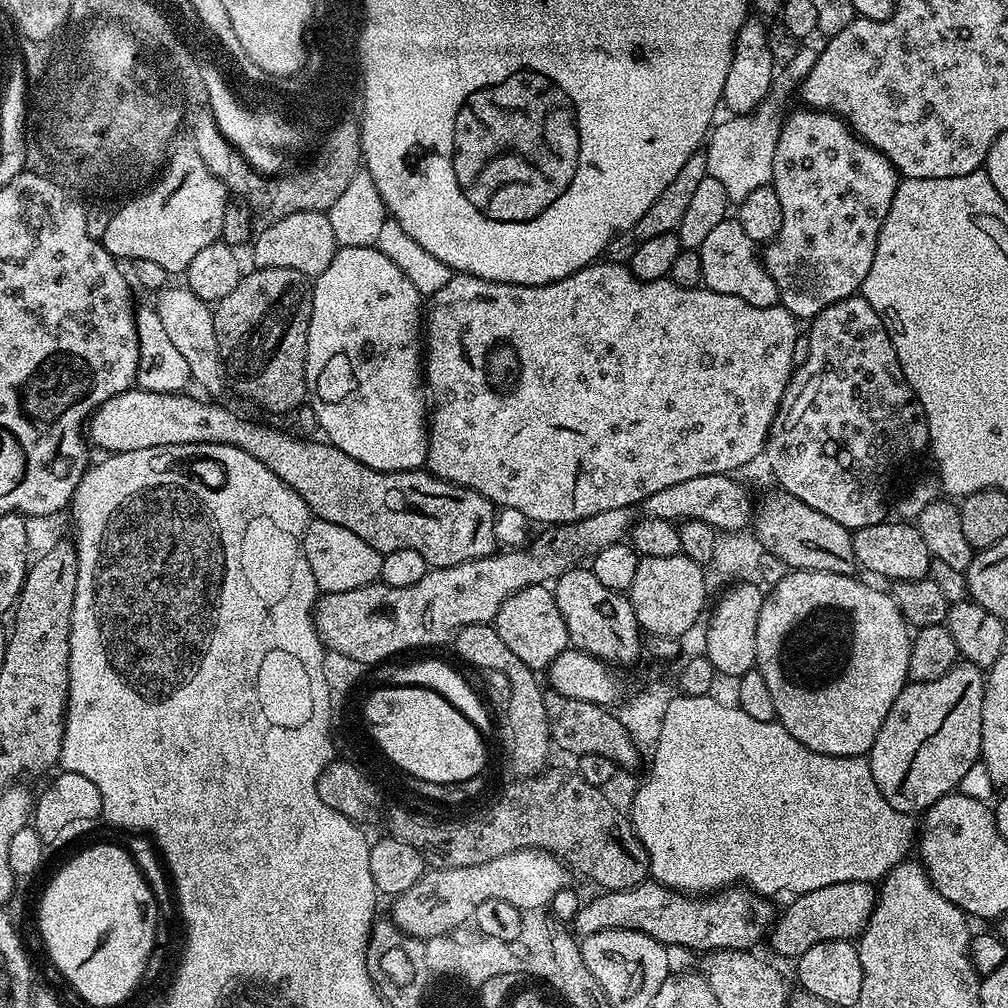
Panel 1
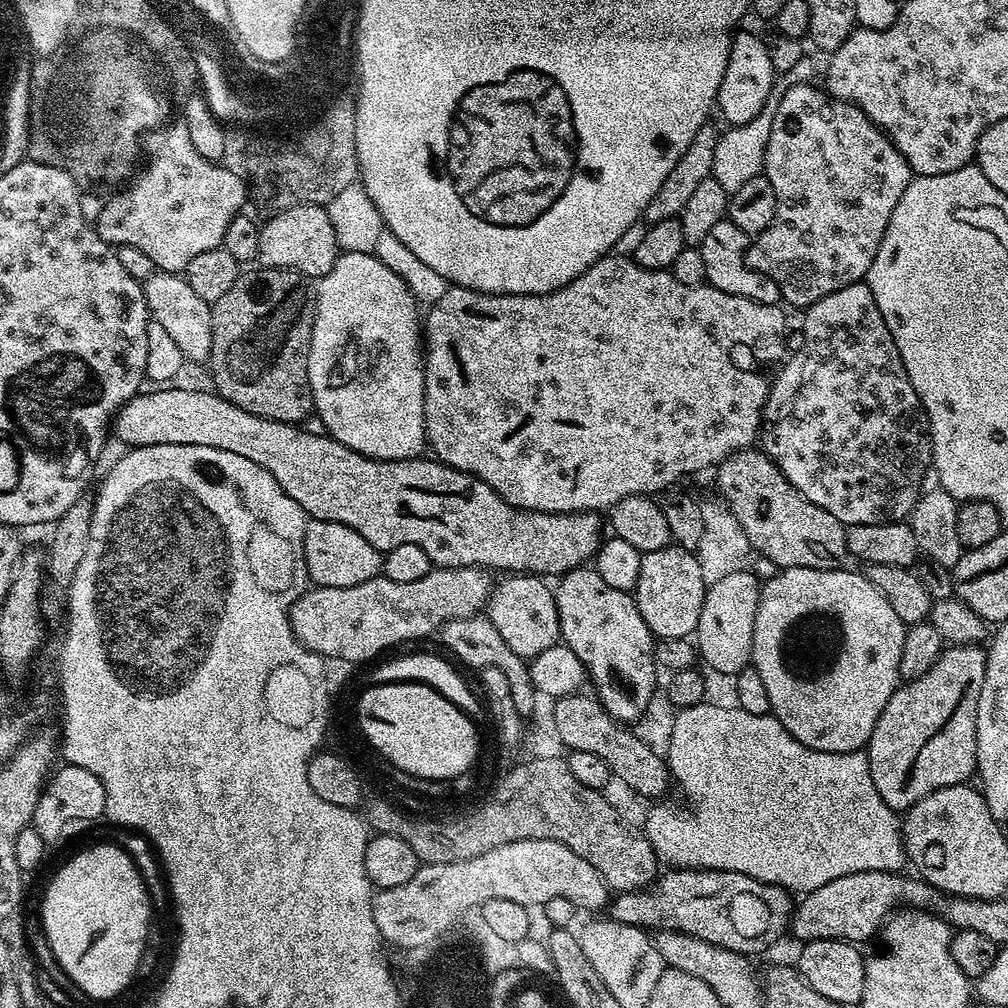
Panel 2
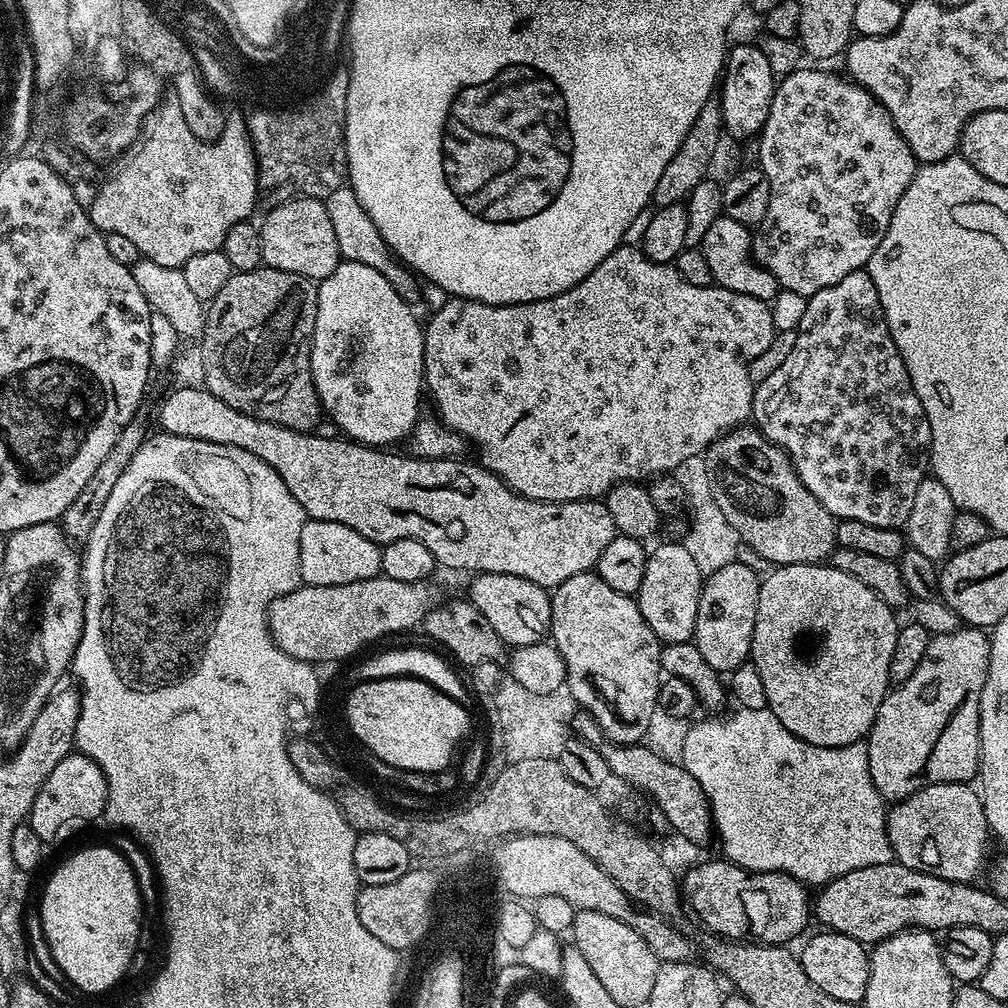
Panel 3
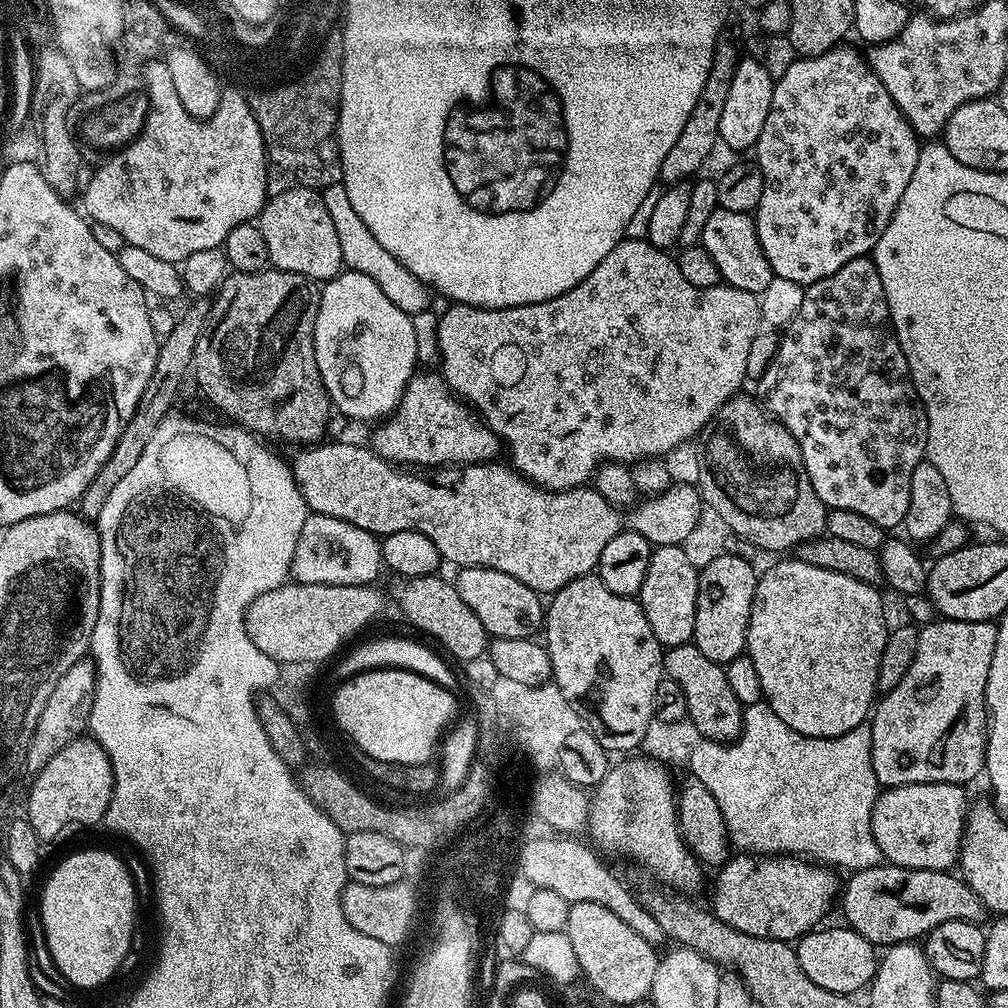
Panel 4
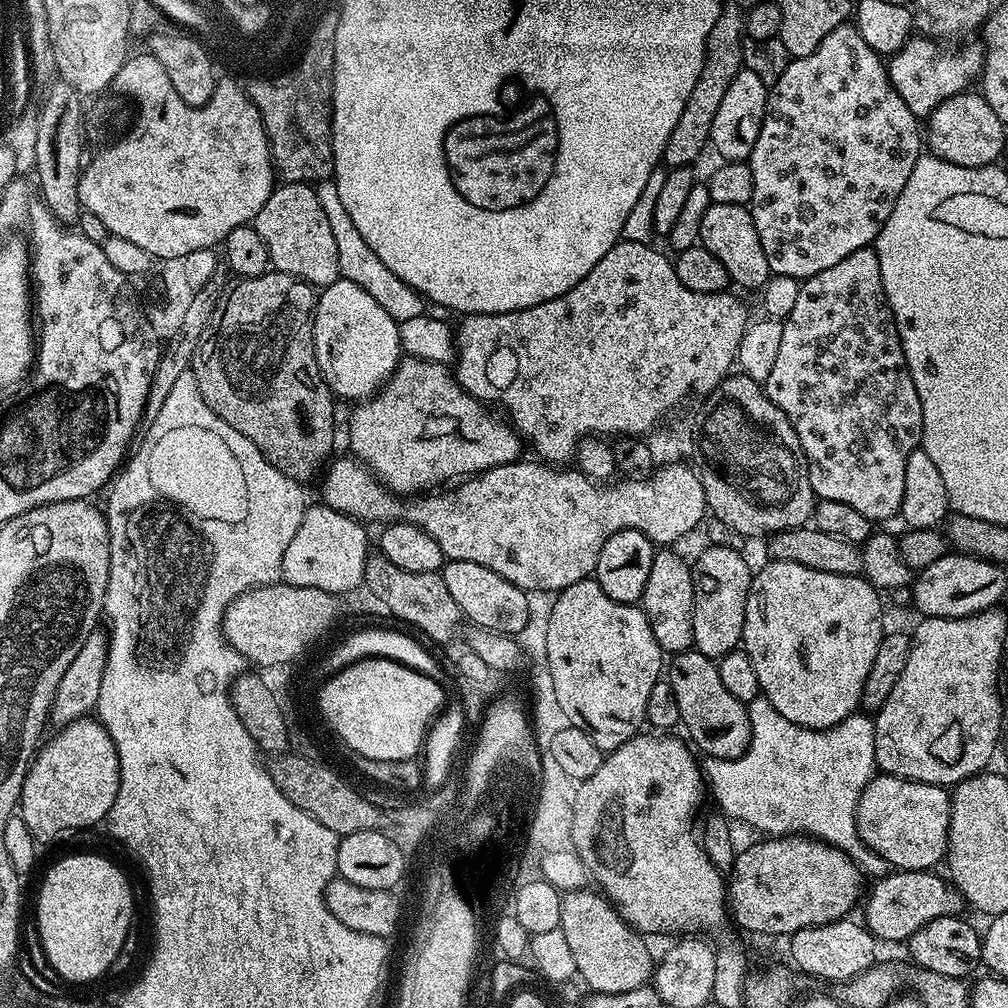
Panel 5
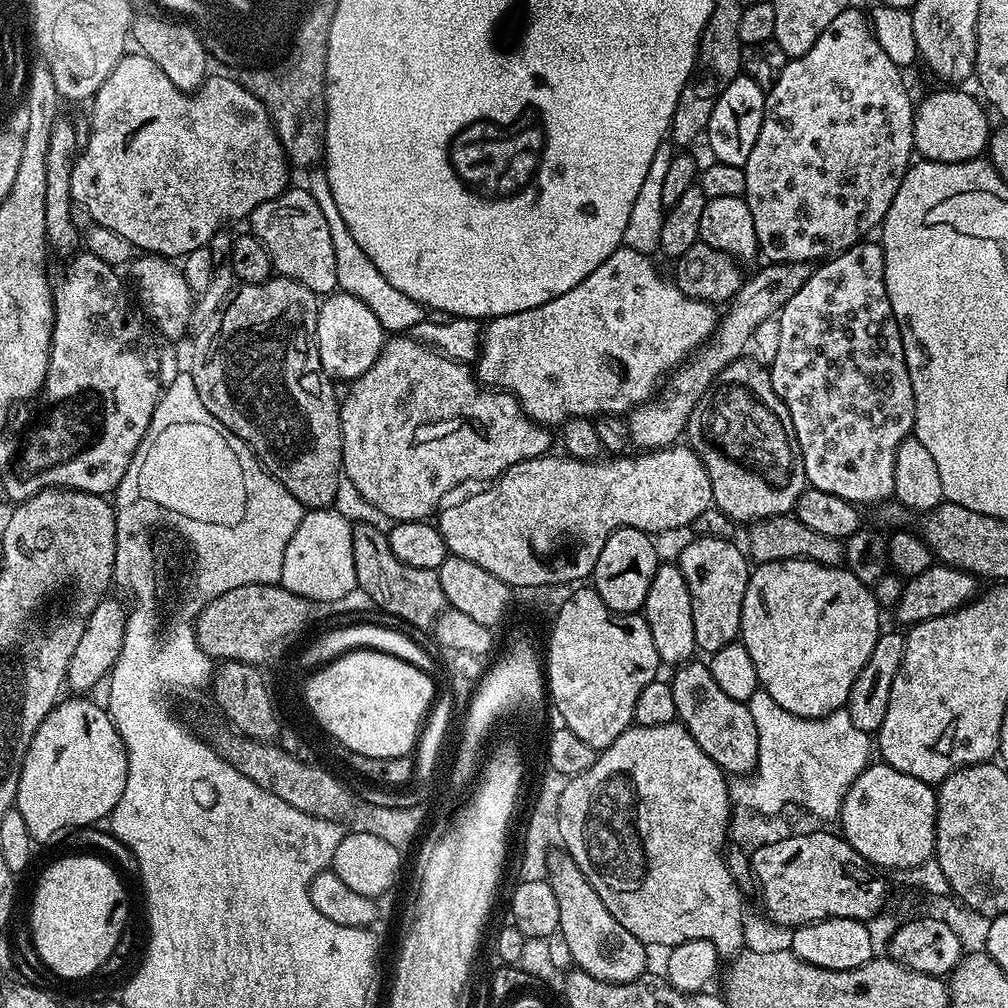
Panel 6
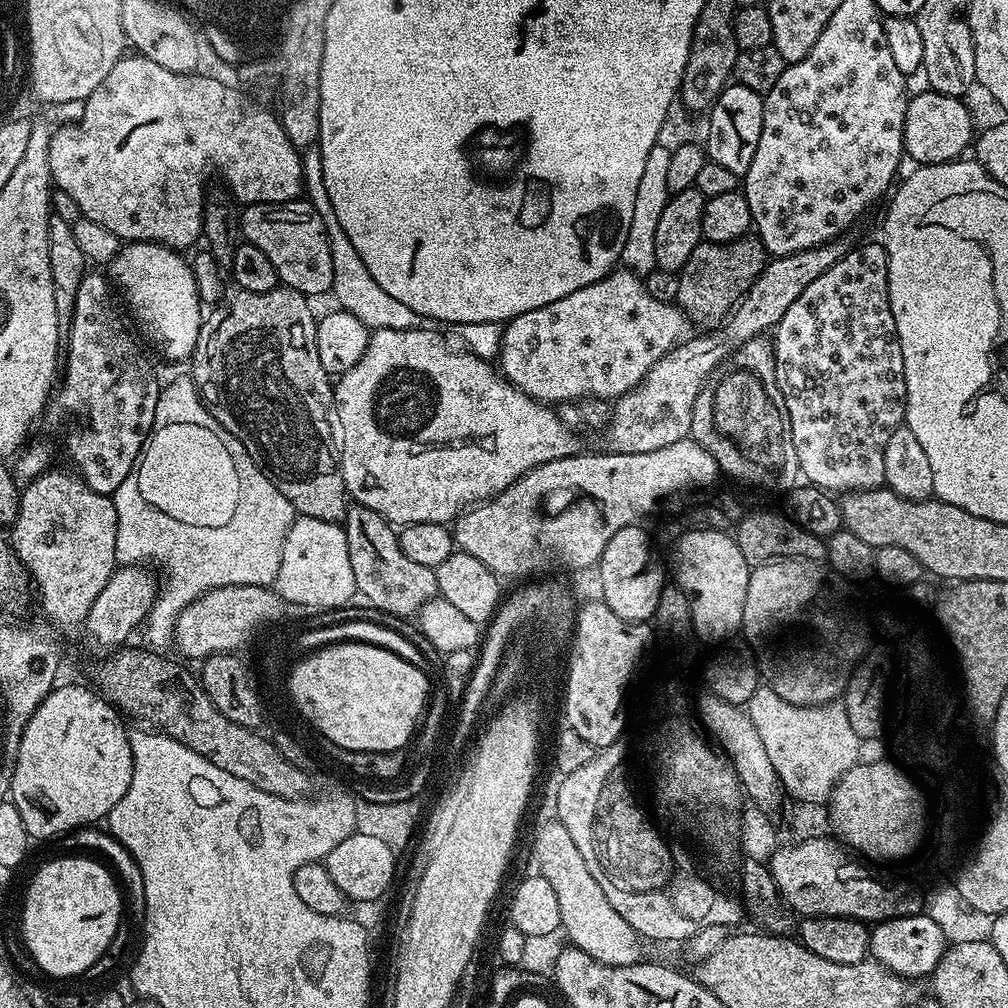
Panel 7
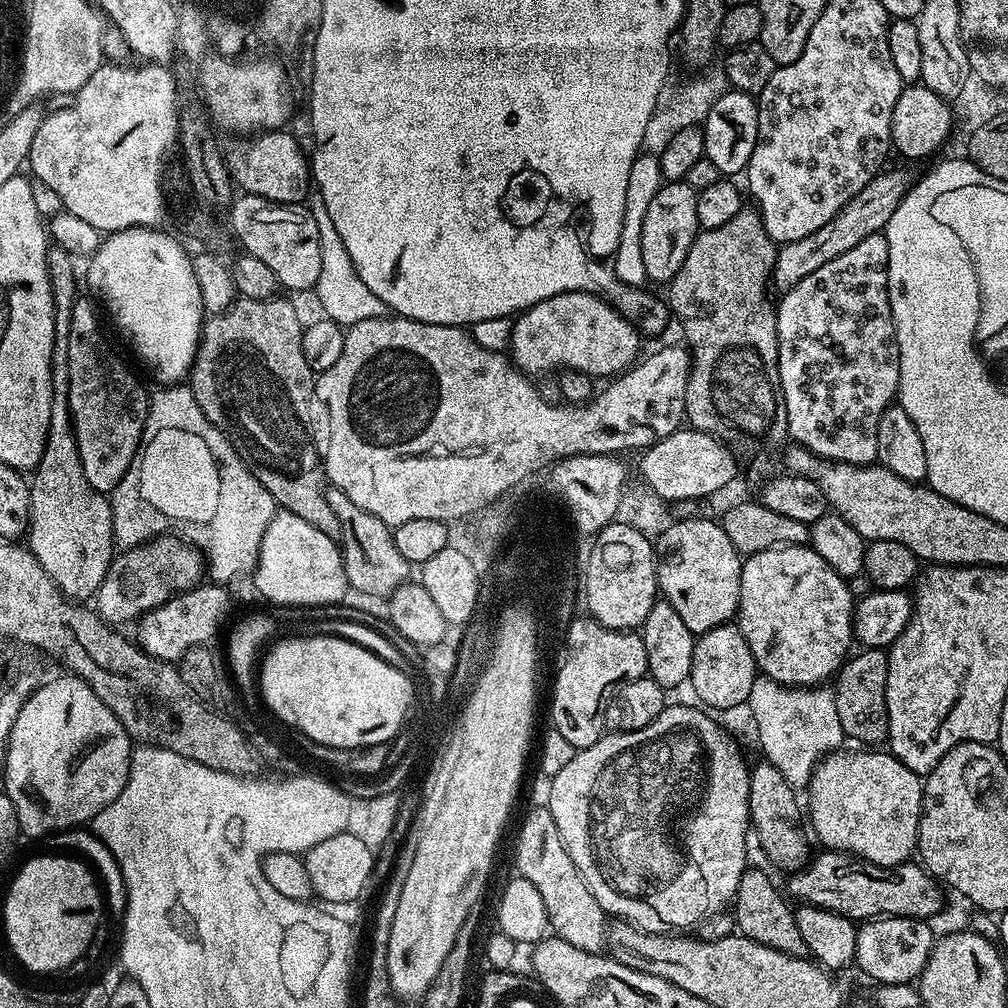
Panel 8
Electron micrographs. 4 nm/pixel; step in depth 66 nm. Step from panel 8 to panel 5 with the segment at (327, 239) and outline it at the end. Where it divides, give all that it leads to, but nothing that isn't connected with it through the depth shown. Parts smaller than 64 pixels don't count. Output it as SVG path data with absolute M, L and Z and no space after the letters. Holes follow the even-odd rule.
M335 179L319 181L315 185L315 190L318 194L318 202L322 202L322 210L326 210L330 230L334 230L334 243L338 245L338 266L341 277L362 286L374 298L374 302L378 302L378 306L385 308L390 318L398 322L424 314L426 309L424 297L415 292L406 282L402 282L402 278L398 278L398 274L394 274L394 270L390 270L382 262L382 258L378 258L374 250L370 250L370 246L366 244L366 238L362 238L354 222L350 222L350 214L346 214L346 210L342 207L342 197L338 195Z

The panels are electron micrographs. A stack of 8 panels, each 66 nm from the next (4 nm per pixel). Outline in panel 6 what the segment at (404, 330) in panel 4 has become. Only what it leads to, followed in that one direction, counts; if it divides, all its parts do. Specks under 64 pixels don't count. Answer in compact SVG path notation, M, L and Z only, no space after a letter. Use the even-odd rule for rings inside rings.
M337 290L319 305L316 314L316 345L324 371L333 381L351 382L366 374L366 370L370 370L370 366L374 366L379 358L385 339L386 333L374 316L374 310L370 310L366 302L354 298L349 292Z

